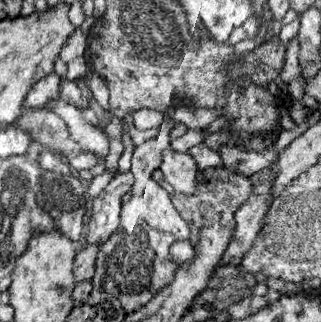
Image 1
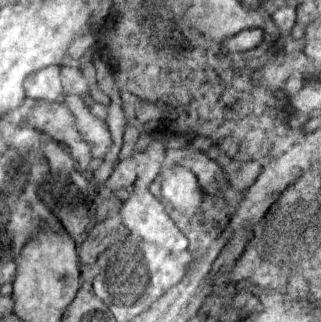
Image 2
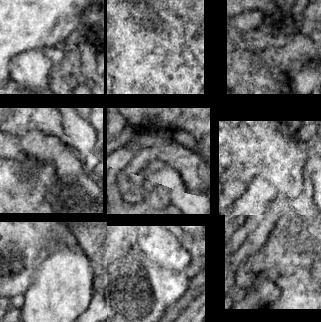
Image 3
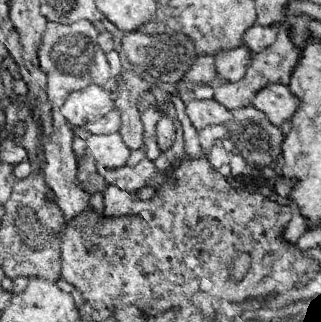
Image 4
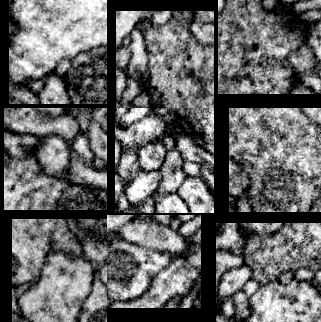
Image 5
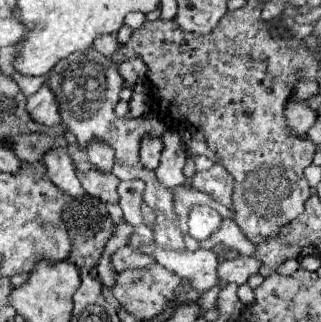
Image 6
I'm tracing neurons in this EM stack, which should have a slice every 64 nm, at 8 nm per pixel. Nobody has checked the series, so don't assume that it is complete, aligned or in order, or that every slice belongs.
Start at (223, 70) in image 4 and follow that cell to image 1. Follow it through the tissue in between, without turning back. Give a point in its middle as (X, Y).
(2, 141)

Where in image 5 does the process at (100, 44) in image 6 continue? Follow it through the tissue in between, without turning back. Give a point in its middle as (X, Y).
(122, 56)

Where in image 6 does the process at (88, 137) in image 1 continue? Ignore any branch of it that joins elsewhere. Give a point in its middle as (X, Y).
(100, 154)

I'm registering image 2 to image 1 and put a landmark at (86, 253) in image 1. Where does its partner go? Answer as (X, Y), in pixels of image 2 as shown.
(87, 245)

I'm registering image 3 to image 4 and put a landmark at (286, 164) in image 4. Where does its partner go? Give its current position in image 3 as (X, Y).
(75, 28)

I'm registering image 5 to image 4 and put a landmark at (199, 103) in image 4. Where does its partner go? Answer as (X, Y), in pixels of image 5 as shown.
(97, 149)

